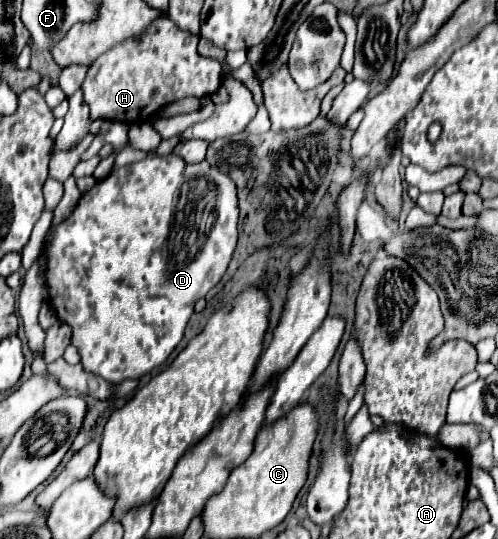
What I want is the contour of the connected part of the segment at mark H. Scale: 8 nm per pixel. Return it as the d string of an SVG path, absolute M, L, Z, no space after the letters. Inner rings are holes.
M160 16L136 40L126 40L110 48L106 54L98 56L90 64L90 70L82 84L84 102L90 108L90 118L92 120L102 118L102 120L114 120L114 122L126 122L126 124L136 120L146 122L152 114L158 114L170 102L182 100L186 96L204 98L214 94L222 86L222 64L214 58L200 56L196 50L198 40L200 38L196 34L188 34L180 30L168 16Z

